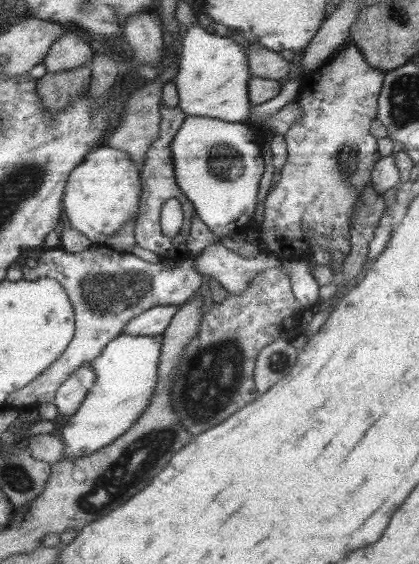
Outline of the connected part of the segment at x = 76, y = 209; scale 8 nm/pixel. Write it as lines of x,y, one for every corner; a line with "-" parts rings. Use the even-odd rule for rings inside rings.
101,144
94,147
82,163
69,173
62,201
71,228
80,231
92,243
105,244
127,220
135,217
140,204
140,173
125,151

